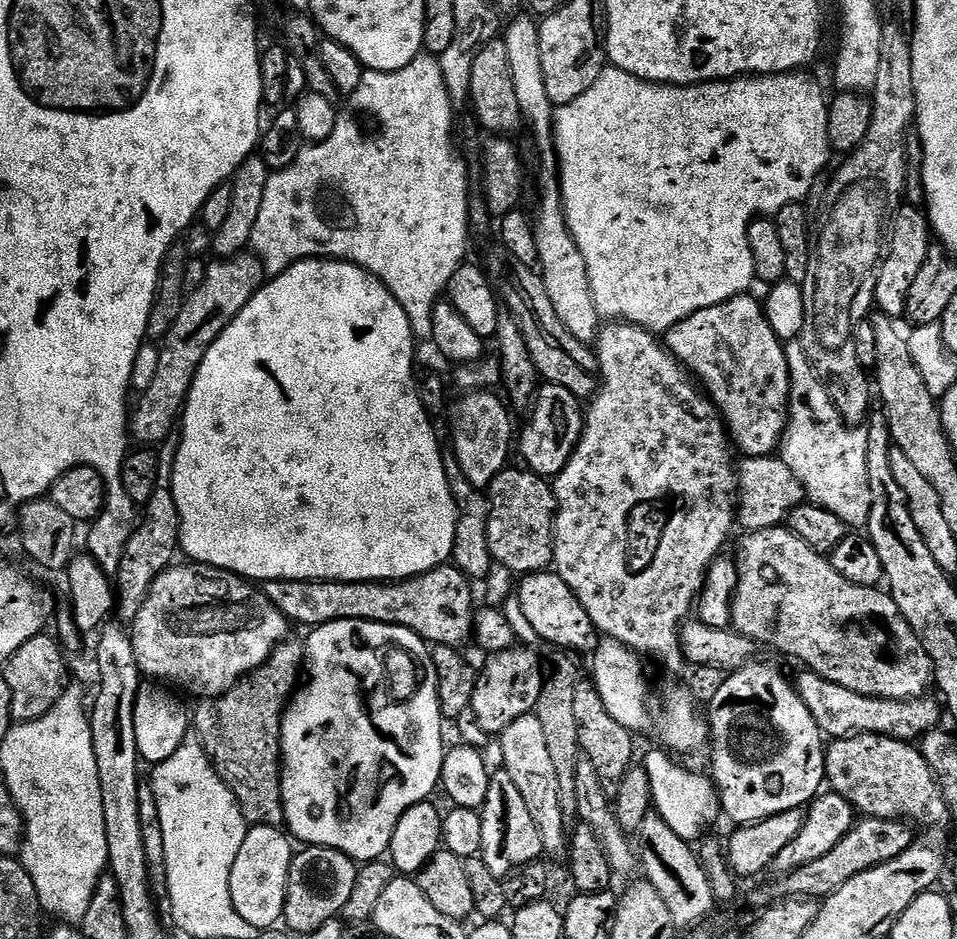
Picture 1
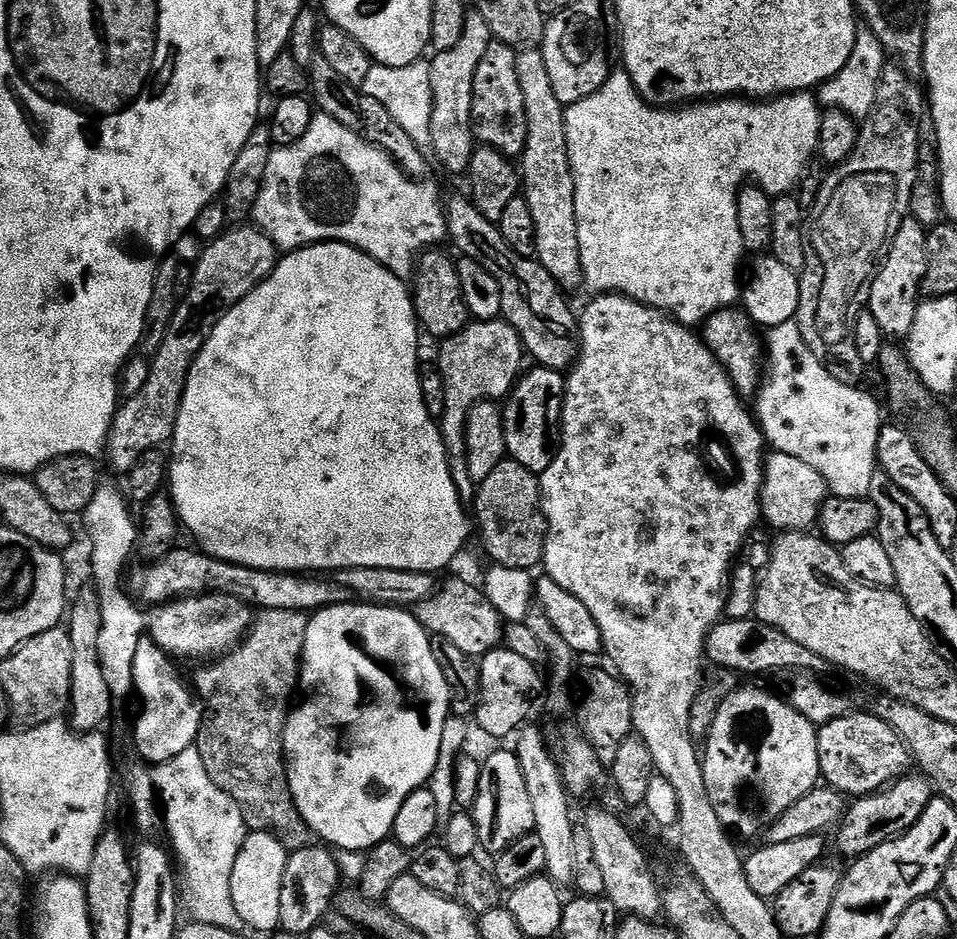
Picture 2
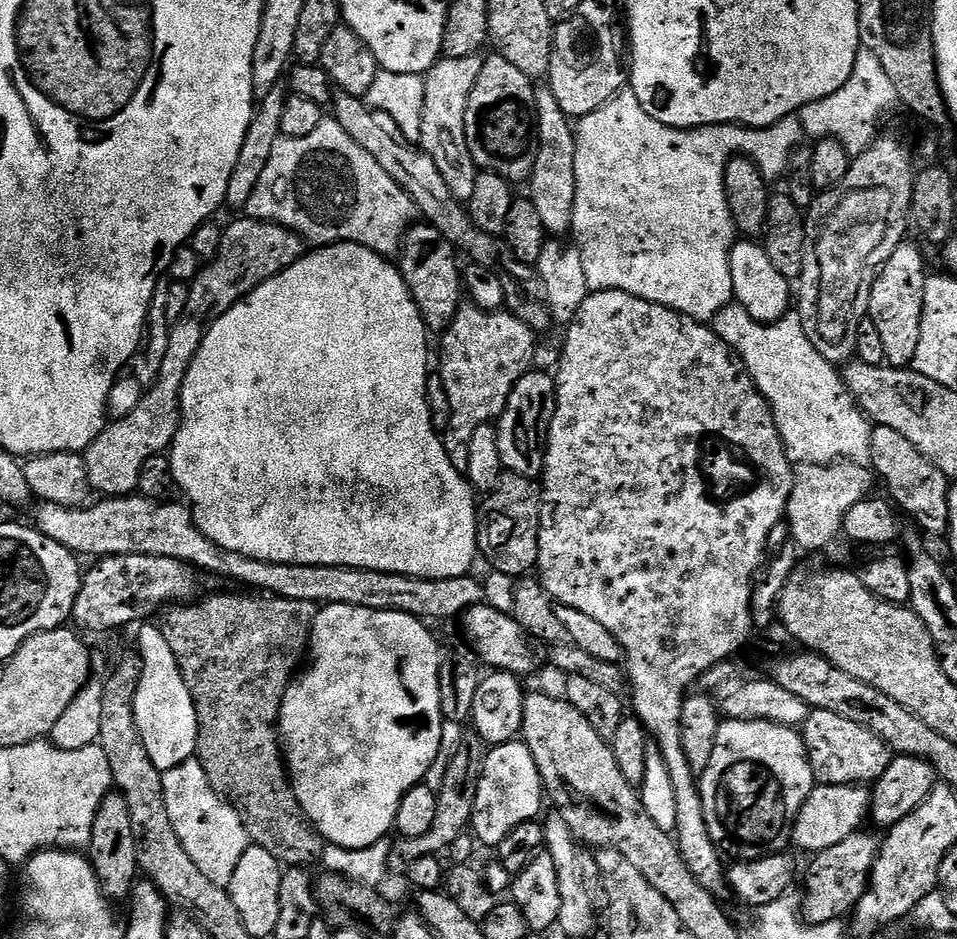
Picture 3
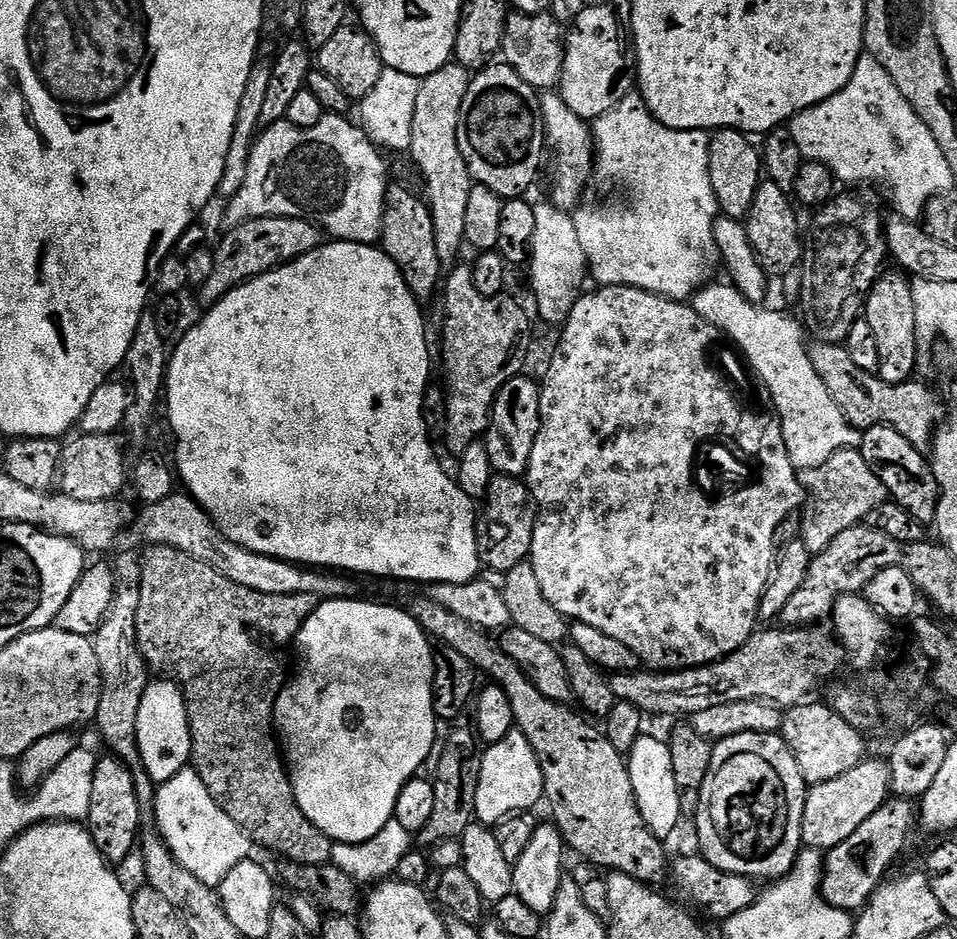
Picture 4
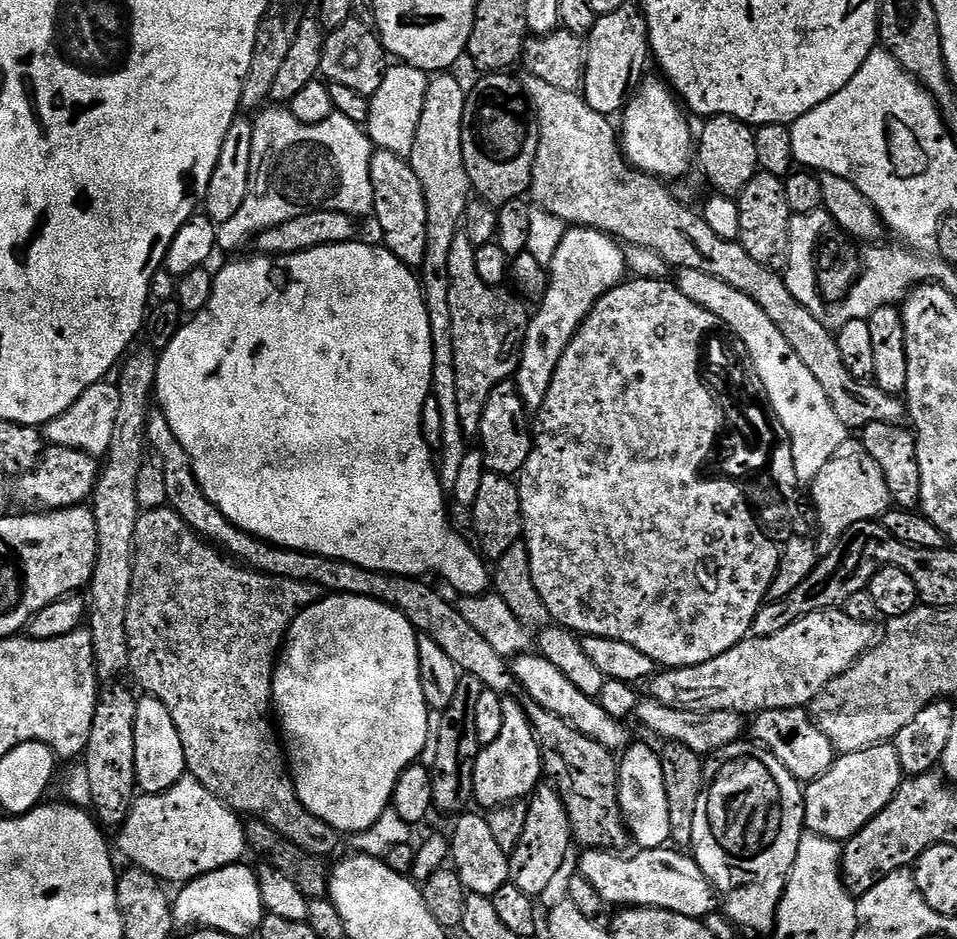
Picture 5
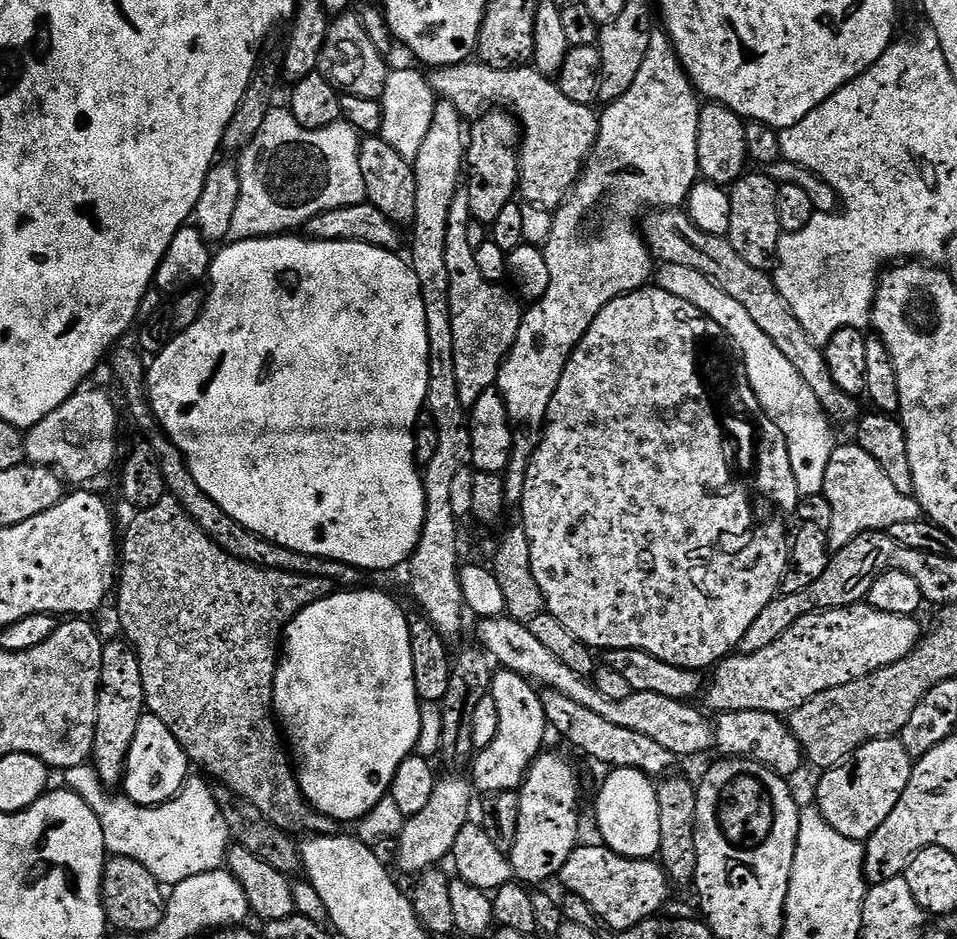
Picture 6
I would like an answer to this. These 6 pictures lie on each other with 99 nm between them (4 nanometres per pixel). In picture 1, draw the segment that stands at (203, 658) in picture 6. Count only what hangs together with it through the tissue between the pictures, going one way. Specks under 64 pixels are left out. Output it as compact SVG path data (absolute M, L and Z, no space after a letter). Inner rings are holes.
M289 638L272 651L270 658L229 692L199 701L194 712L194 736L204 747L216 773L236 795L249 826L280 828L284 824L284 803L280 785L280 727L284 710L297 691L306 664L303 639Z

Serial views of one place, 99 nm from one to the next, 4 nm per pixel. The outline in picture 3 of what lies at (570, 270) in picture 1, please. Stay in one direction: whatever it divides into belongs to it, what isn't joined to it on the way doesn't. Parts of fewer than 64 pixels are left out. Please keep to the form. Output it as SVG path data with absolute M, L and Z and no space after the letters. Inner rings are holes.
M548 86L536 88L534 151L536 157L530 177L530 198L534 202L534 210L538 210L542 217L542 226L549 237L564 238L564 235L572 232L572 211L576 201L576 133L570 118L562 106L558 106L558 98L554 98L552 89Z

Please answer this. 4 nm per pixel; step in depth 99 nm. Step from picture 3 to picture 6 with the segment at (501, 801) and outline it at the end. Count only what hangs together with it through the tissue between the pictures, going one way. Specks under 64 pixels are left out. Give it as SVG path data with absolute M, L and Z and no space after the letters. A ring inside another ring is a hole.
M497 671L492 678L490 694L494 702L498 702L498 734L494 734L490 746L475 753L470 764L470 783L477 793L515 792L545 747L544 735L549 735L550 725L540 701L540 692L525 676Z

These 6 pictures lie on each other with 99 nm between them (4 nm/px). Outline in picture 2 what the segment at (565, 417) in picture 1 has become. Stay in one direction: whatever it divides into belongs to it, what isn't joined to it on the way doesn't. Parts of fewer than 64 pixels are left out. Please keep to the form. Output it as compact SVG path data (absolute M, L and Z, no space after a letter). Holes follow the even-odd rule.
M536 366L533 369L533 372L525 371L519 377L507 401L508 409L504 408L502 415L507 455L530 471L542 474L552 464L554 441L557 439L564 415L566 380L555 368Z

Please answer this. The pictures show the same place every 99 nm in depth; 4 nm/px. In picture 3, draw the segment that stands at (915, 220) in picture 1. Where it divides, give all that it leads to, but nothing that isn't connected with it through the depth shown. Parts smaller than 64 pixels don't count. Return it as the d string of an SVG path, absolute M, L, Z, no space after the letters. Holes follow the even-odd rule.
M901 242L890 254L890 258L880 269L876 281L872 284L872 293L868 303L868 316L874 322L878 334L882 334L885 361L891 367L907 369L913 363L918 348L919 324L924 308L924 264L909 242Z

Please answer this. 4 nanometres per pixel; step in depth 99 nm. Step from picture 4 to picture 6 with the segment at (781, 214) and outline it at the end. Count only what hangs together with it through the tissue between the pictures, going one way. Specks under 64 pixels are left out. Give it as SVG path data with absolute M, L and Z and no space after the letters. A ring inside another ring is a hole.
M752 170L740 177L731 185L730 198L730 230L728 241L734 250L750 266L767 269L775 261L778 242L782 235L778 222L778 190L780 185L768 177L767 171Z

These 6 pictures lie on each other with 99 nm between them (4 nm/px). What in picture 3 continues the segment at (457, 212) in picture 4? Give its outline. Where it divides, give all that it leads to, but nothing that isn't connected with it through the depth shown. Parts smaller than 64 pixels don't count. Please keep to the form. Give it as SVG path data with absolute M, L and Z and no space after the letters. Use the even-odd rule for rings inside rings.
M479 55L466 58L441 58L437 60L429 72L424 76L424 101L422 102L422 126L420 127L419 147L423 148L430 158L434 158L434 166L438 166L443 181L450 188L450 194L461 202L467 202L474 194L474 182L478 171L474 158L468 149L466 138L466 110L470 90L474 90L474 82L478 82L478 74L482 74L484 60Z

